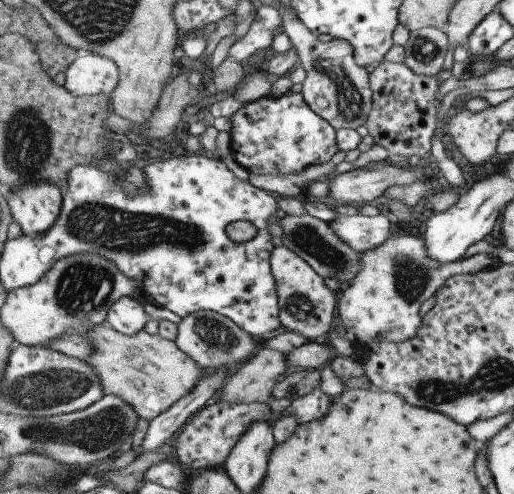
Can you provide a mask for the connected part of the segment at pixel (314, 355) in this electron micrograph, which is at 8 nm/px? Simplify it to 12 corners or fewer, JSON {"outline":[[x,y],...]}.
{"outline":[[310,341],[286,353],[288,372],[330,365],[336,352]]}

